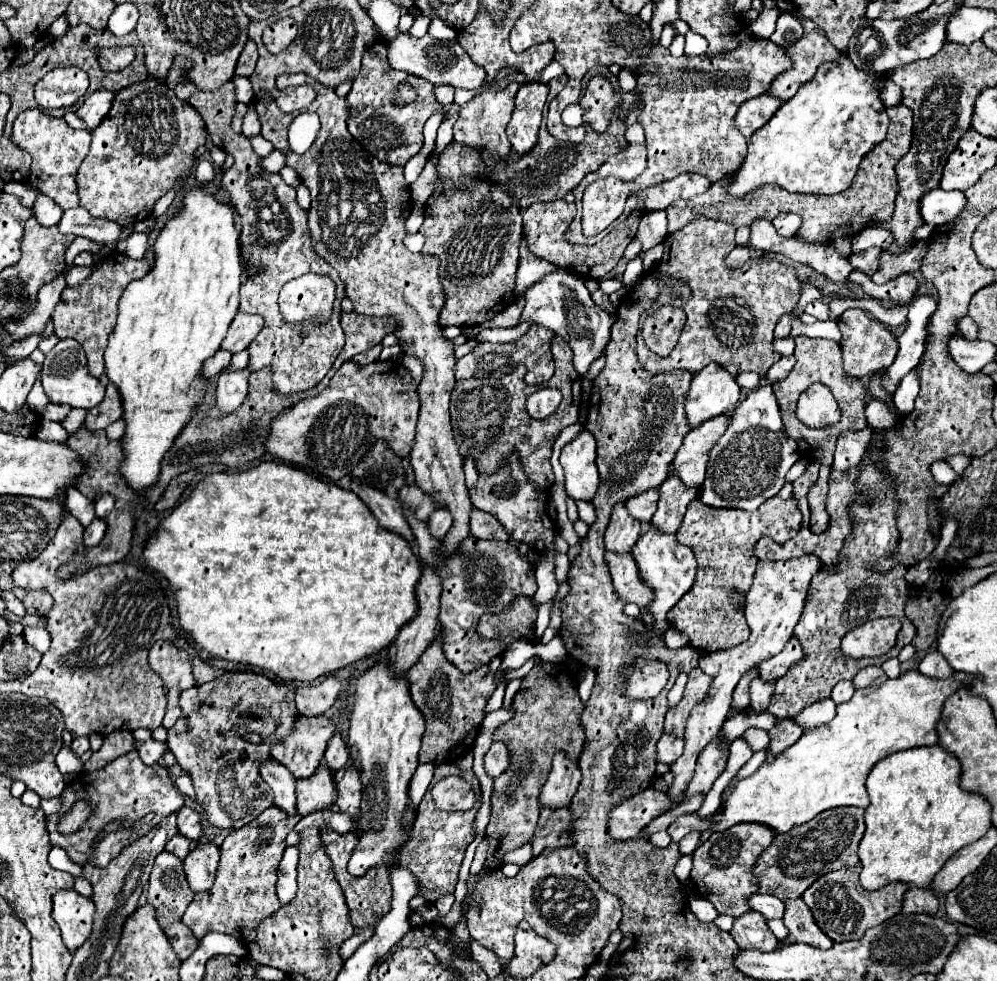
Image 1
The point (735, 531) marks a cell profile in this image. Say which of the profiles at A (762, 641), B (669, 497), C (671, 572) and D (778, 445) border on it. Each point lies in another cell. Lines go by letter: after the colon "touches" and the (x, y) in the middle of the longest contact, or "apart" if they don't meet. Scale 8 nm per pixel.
A: touches (736, 645)
B: touches (685, 512)
C: touches (694, 577)
D: touches (739, 508)

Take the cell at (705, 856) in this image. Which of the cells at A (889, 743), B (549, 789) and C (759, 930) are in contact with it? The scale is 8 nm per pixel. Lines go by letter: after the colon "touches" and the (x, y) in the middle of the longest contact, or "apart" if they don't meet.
A: touches (745, 822)
B: apart
C: touches (742, 914)

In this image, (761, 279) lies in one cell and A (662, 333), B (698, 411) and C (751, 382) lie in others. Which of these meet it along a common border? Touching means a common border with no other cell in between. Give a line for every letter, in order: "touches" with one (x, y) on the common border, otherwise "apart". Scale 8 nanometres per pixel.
A: touches (679, 336)
B: touches (720, 366)
C: touches (751, 371)

